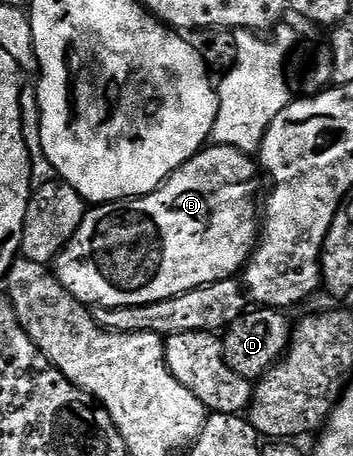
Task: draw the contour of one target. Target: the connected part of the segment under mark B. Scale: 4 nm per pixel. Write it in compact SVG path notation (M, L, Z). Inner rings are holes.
M207 146L202 152L196 154L192 160L187 160L175 171L164 184L148 196L137 196L129 200L117 200L113 204L96 204L85 214L77 234L73 234L71 241L64 246L53 264L55 276L69 290L69 294L76 296L82 304L95 308L128 308L129 306L141 306L161 302L165 298L173 298L185 294L189 290L197 290L206 284L212 284L218 280L230 280L236 274L244 271L245 265L251 259L252 252L257 247L257 237L261 232L261 224L257 219L257 204L251 197L251 188L247 183L255 176L257 164L250 155L233 148Z

